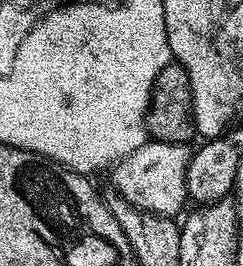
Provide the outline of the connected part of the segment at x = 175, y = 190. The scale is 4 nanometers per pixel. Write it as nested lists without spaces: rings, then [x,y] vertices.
[[[152,138],[146,139],[145,144],[139,146],[139,150],[117,161],[112,169],[113,184],[117,187],[116,195],[145,212],[176,217],[176,212],[187,203],[187,170],[190,155],[189,144],[168,144]]]

